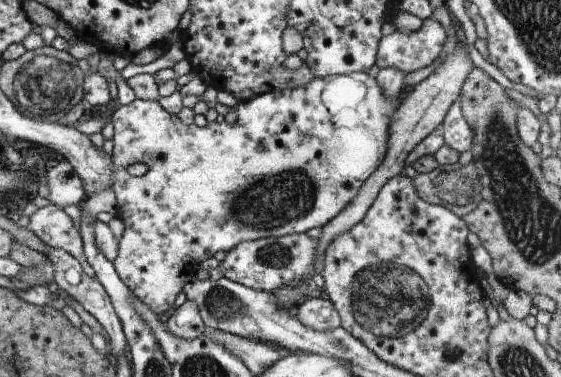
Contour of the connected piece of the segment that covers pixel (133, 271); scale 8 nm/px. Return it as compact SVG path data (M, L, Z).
M353 72L352 74L329 75L323 78L314 78L311 82L302 87L293 89L281 89L269 93L261 93L249 101L241 101L236 105L237 122L228 125L226 122L213 122L205 127L198 127L195 123L185 125L179 116L167 112L155 100L141 100L135 98L132 101L124 102L123 106L117 106L112 115L113 124L113 163L115 167L125 167L129 163L144 163L148 169L141 177L129 175L127 169L119 169L115 175L115 181L111 189L117 197L117 217L123 221L125 230L117 251L117 257L113 265L121 281L143 301L151 311L157 315L165 313L171 307L183 287L195 280L195 275L201 267L201 262L214 257L217 251L231 251L243 241L255 241L266 237L281 237L284 235L299 235L313 228L323 228L329 221L332 221L339 213L342 213L353 197L359 192L360 186L382 165L388 151L390 139L390 126L394 114L400 107L402 96L388 98L375 77L368 72Z

